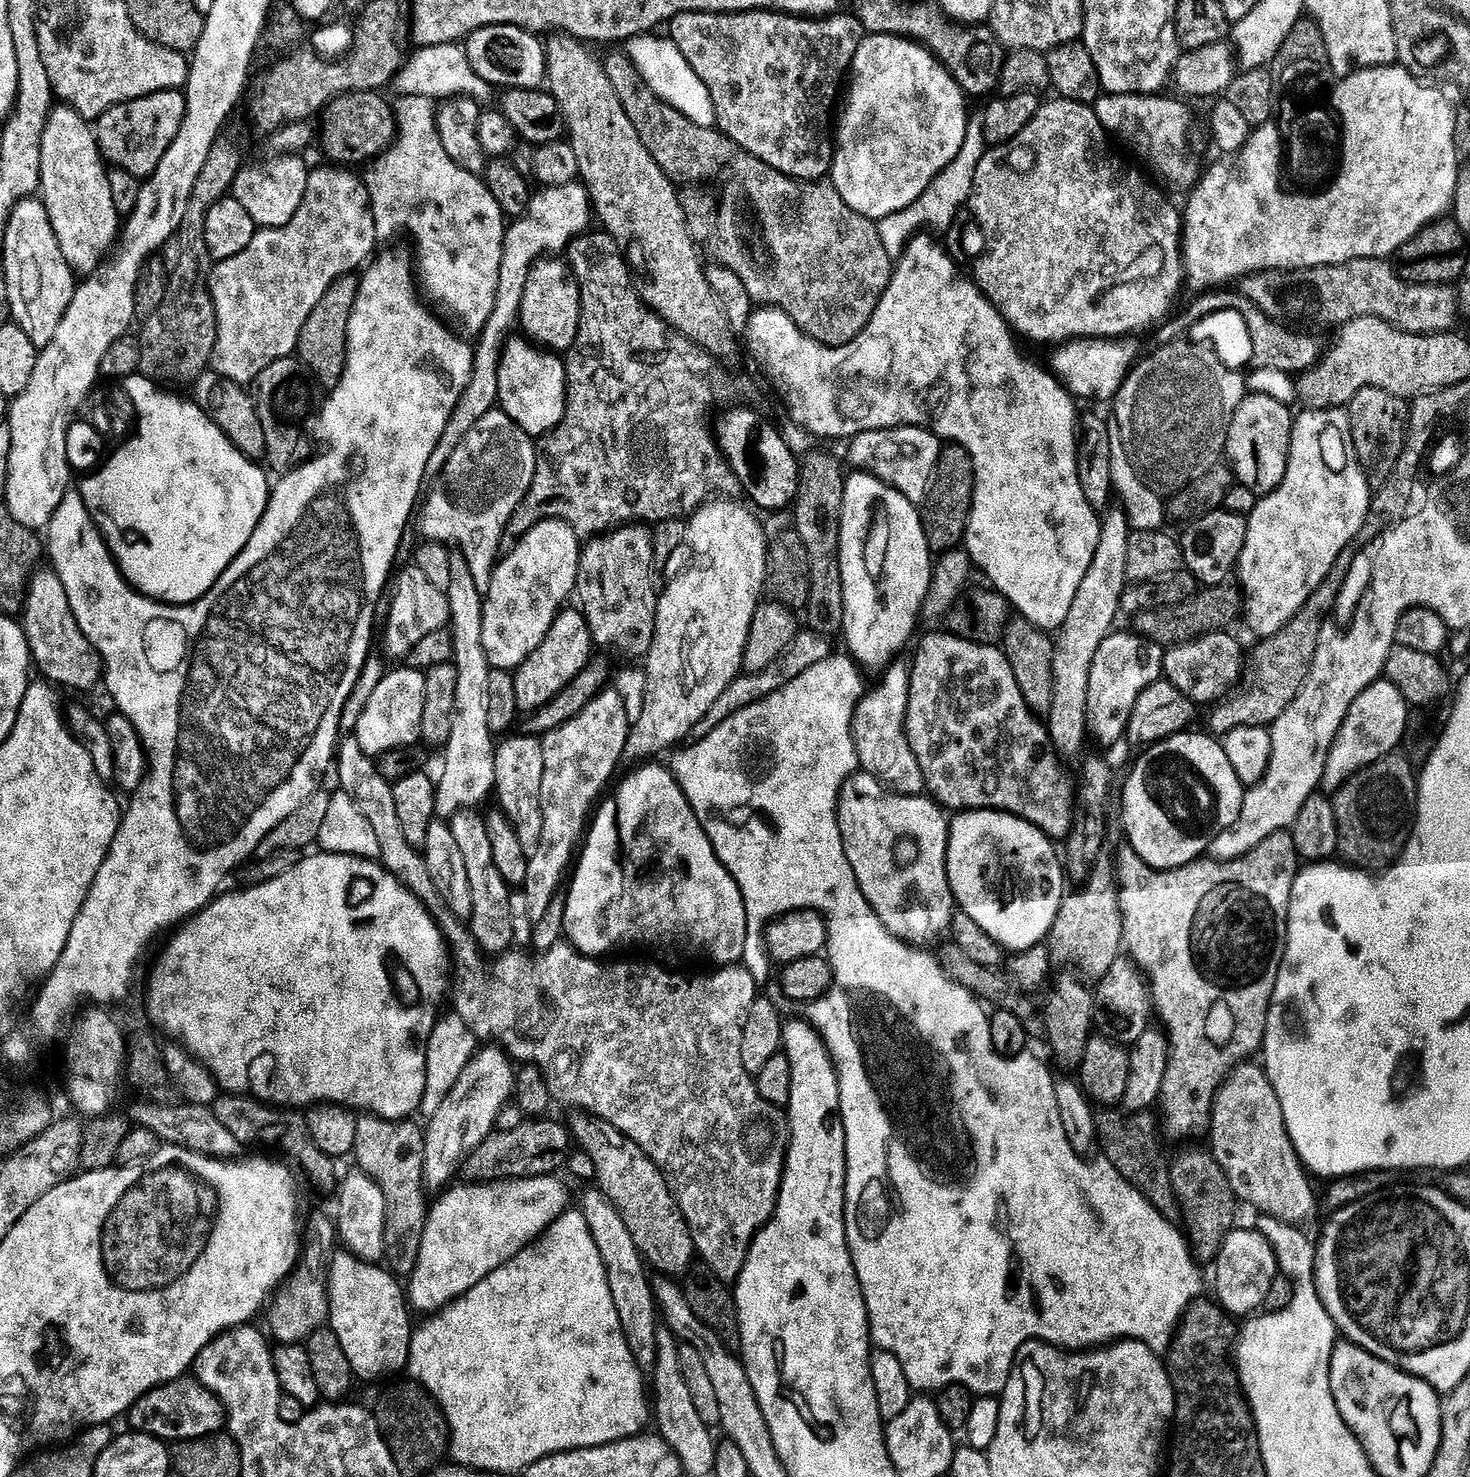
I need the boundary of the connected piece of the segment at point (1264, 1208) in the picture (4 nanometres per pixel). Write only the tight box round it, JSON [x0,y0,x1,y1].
[1211,1063,1316,1226]

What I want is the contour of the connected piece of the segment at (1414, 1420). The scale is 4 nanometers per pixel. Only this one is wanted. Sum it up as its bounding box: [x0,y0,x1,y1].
[1330,1338,1443,1456]

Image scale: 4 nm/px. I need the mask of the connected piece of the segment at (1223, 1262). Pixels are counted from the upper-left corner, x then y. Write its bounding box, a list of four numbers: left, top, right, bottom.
[1214,1226,1281,1316]

